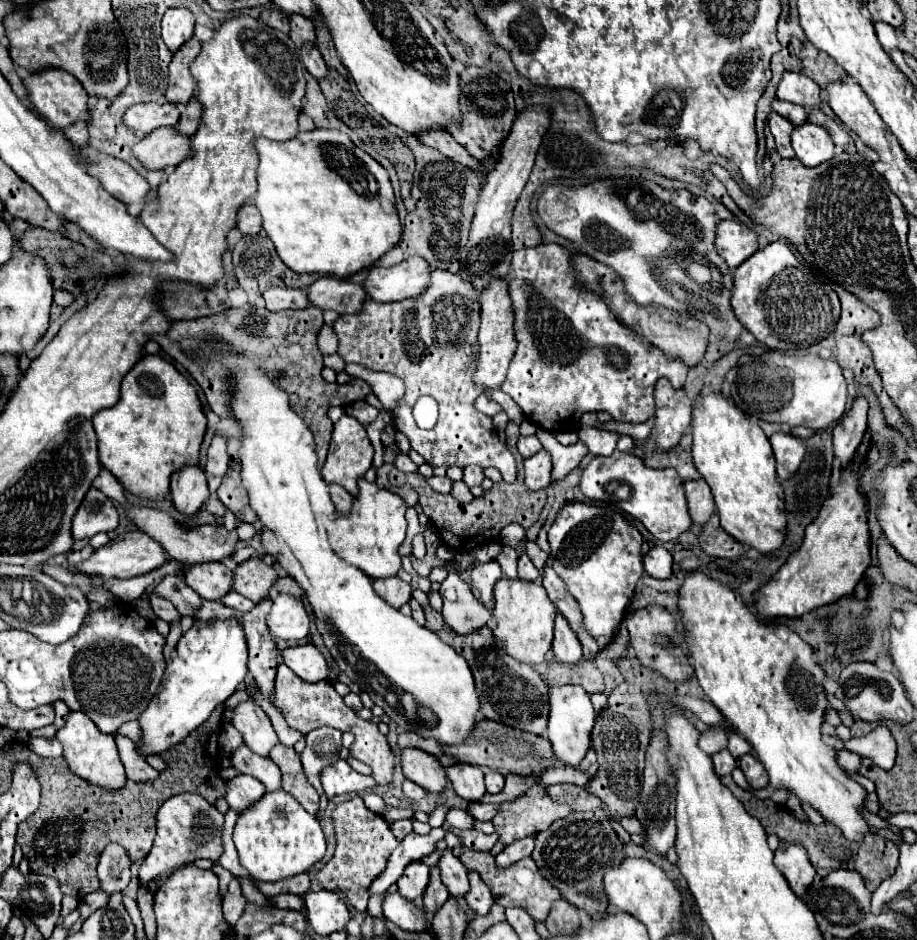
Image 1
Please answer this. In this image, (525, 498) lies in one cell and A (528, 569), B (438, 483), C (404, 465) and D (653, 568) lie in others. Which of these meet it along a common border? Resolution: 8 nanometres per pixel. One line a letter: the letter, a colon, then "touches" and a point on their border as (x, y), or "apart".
A: apart
B: touches (435, 490)
C: touches (404, 472)
D: apart

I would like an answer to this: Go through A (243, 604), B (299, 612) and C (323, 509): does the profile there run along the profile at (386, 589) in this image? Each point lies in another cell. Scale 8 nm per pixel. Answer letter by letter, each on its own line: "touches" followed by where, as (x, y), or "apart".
A: apart
B: apart
C: touches (381, 597)

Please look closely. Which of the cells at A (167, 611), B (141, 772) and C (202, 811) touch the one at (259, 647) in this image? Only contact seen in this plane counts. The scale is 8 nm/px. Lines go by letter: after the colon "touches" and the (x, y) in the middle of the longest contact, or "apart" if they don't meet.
A: apart
B: apart
C: apart

